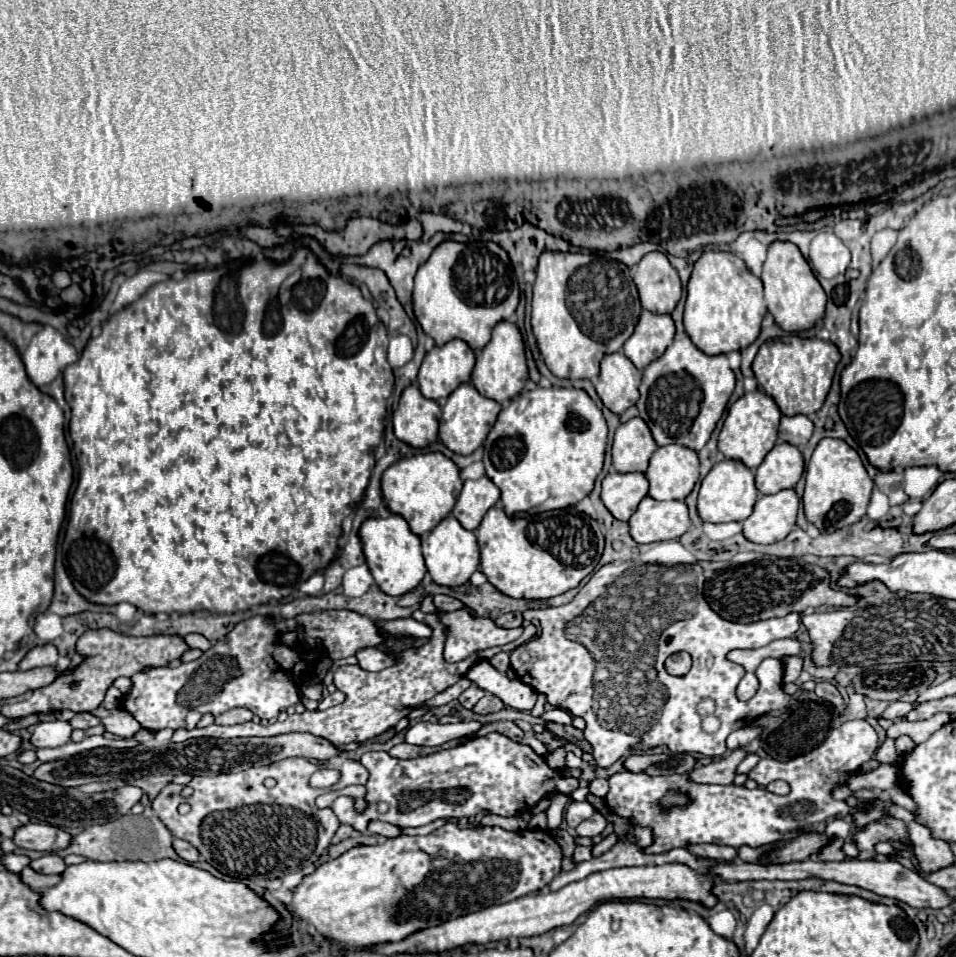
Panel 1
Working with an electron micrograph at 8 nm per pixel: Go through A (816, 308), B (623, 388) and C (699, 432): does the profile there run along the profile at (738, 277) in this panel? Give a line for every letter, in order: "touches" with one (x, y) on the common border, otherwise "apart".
A: touches (763, 293)
B: apart
C: touches (702, 350)

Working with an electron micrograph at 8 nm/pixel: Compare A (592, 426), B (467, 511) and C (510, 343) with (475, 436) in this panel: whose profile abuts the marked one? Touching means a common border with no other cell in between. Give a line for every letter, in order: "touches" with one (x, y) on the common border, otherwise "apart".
A: touches (492, 426)
B: apart
C: touches (484, 395)

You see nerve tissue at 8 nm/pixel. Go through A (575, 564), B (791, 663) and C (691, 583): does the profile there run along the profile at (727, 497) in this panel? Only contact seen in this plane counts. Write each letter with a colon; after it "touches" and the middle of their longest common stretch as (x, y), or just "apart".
A: apart
B: apart
C: apart

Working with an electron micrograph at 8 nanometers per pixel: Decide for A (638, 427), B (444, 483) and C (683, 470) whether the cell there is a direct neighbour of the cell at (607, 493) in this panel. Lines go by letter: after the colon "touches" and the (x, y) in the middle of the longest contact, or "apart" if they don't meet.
A: touches (628, 472)
B: apart
C: touches (647, 483)

